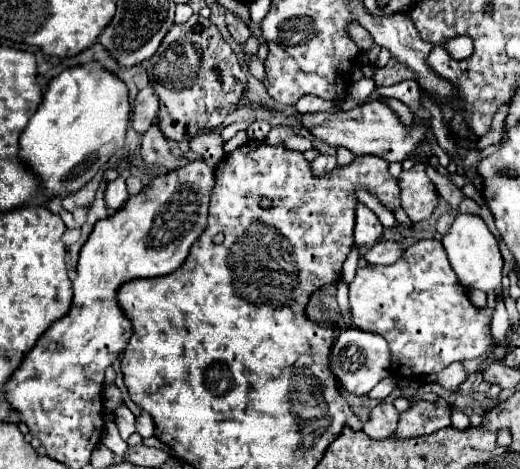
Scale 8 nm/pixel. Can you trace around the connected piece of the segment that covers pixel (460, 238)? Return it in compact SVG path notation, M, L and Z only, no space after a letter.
M457 215L449 231L443 235L441 243L457 279L465 289L481 289L481 291L501 289L503 257L497 239L493 237L493 233L487 229L485 221L479 215Z

